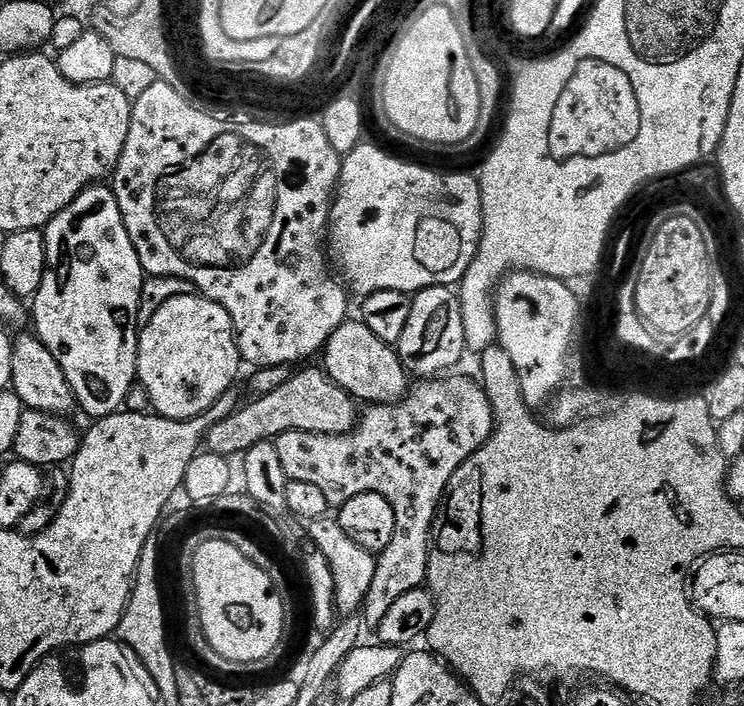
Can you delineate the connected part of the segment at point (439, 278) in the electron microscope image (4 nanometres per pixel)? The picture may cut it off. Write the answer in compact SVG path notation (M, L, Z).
M361 142L356 149L343 157L340 165L340 182L336 186L336 194L332 201L332 215L328 226L328 240L330 241L330 252L335 263L340 263L339 271L344 271L343 279L350 285L353 293L371 294L382 290L398 290L415 294L423 288L434 286L459 285L460 279L466 274L470 262L474 262L476 251L482 238L484 229L484 215L482 214L482 198L480 197L480 181L475 175L467 176L464 172L435 172L432 168L423 168L420 164L407 164L388 152L383 152L376 144Z

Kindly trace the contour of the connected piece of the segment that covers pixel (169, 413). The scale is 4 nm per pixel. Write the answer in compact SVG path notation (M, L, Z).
M199 294L170 298L150 322L140 329L138 350L138 380L149 392L149 402L159 415L171 420L193 420L201 416L226 390L237 383L236 375L242 369L240 347L236 344L236 325L230 315L218 302L207 300Z

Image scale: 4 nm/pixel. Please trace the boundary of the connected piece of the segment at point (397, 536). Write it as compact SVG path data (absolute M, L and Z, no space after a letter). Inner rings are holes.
M456 375L417 383L420 385L416 392L415 388L409 391L399 406L369 407L368 413L359 417L356 427L341 436L287 432L274 442L278 459L282 461L282 470L286 470L288 479L318 486L333 509L339 510L343 504L350 502L350 498L358 498L358 494L382 494L382 498L394 506L394 538L386 550L377 555L374 579L370 582L369 593L362 607L363 623L367 629L374 630L381 624L383 616L394 606L395 599L425 585L434 521L441 511L452 476L492 436L492 404L483 387L477 381L475 384L464 376Z

